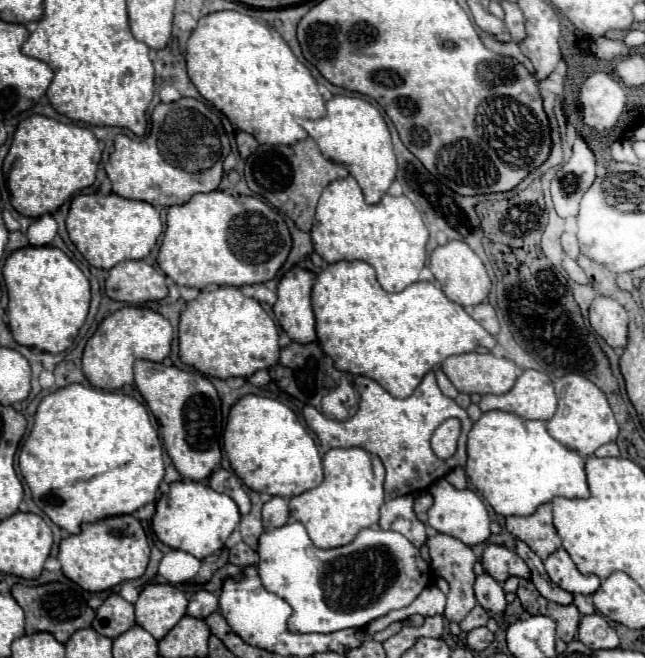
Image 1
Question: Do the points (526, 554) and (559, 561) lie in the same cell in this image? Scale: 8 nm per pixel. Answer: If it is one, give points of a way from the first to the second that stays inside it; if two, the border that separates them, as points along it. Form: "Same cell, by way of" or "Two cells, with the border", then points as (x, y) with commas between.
Two cells, with the border (543, 561), (550, 580), (556, 586), (562, 588), (562, 590), (571, 592), (574, 595)

